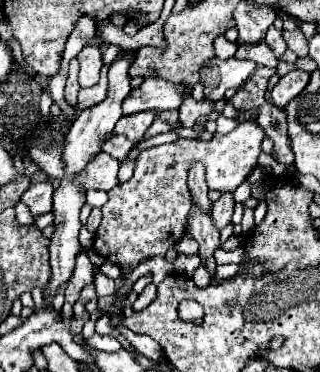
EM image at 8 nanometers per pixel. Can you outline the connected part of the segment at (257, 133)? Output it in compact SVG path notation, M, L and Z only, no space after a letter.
M240 122L236 130L230 134L214 134L210 142L202 140L184 140L178 138L176 142L170 144L160 144L146 148L138 154L136 166L134 166L134 176L118 184L108 192L108 202L102 206L102 222L100 228L94 234L94 252L102 256L104 260L116 264L122 272L132 272L134 266L140 264L140 260L152 258L152 256L164 256L168 248L172 248L186 232L188 228L188 216L192 210L192 198L188 190L188 172L194 164L204 164L206 168L206 182L210 190L220 190L220 192L234 192L250 174L250 170L256 166L256 158L260 154L260 144L264 138L264 130L256 122Z

